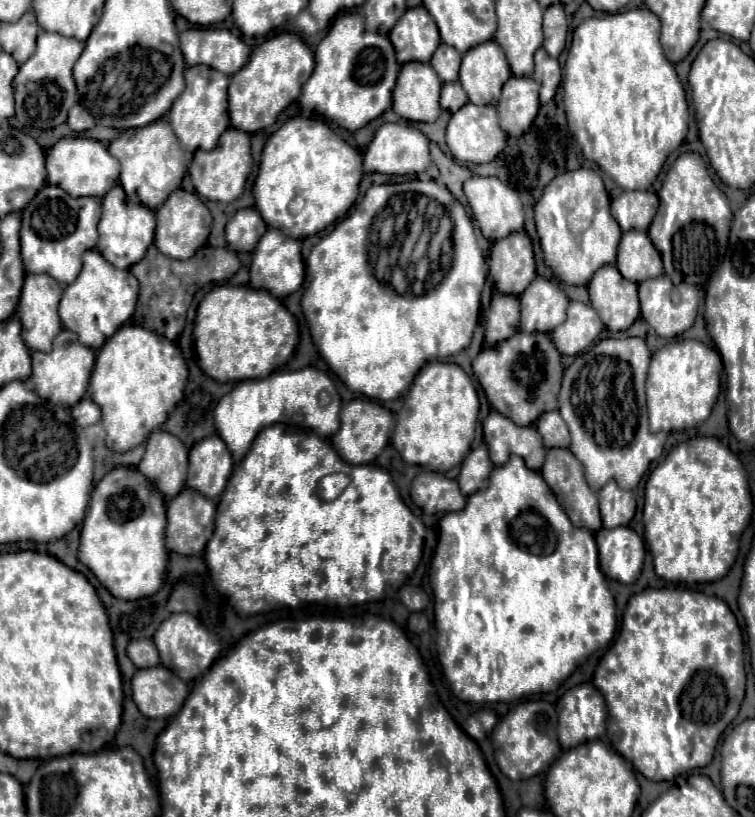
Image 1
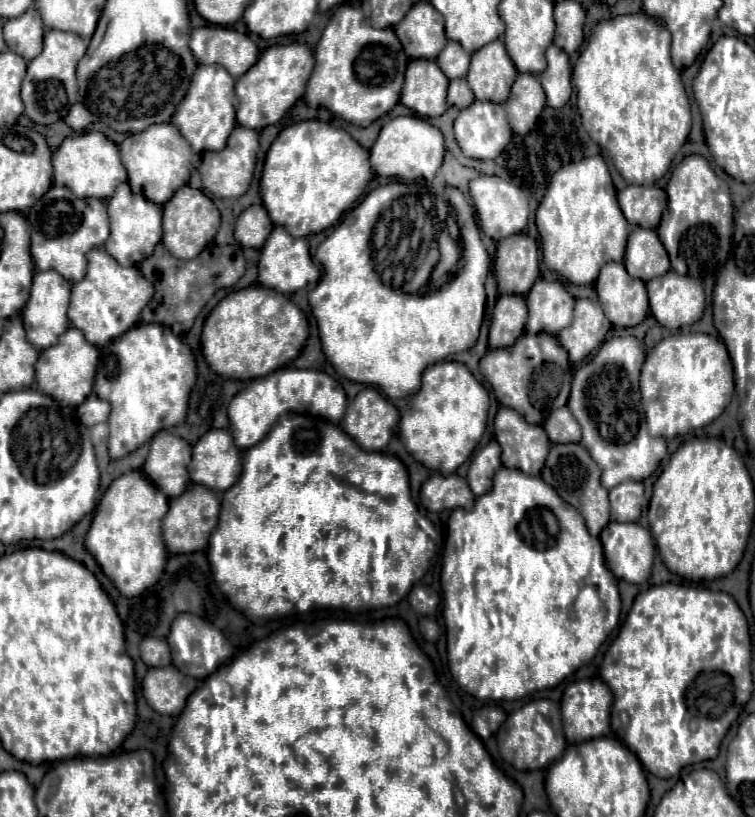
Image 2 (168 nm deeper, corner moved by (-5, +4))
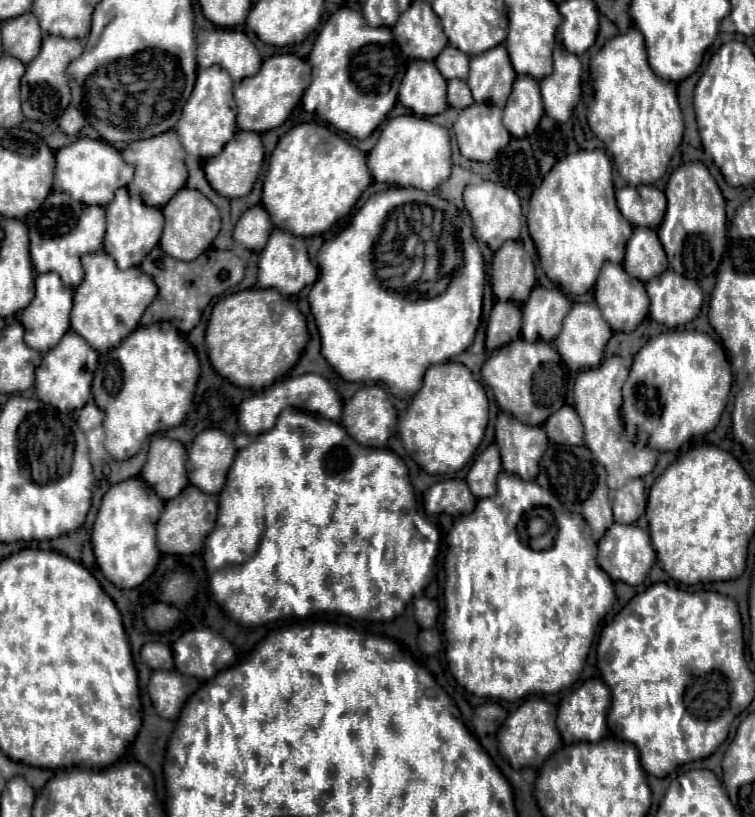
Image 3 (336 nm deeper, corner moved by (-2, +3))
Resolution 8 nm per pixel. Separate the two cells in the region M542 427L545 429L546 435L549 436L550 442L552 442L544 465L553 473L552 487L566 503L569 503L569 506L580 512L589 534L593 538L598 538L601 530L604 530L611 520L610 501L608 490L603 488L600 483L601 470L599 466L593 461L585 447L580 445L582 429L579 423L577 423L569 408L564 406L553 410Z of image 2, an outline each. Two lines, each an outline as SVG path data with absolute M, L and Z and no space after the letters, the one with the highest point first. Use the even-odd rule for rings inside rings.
M566 406L553 410L542 427L552 444L577 443L582 438L582 429Z
M580 442L552 444L544 467L553 473L554 490L566 503L569 503L569 506L580 512L589 534L593 538L598 538L601 530L604 530L611 520L610 501L608 490L600 483L601 470L589 452L580 445Z

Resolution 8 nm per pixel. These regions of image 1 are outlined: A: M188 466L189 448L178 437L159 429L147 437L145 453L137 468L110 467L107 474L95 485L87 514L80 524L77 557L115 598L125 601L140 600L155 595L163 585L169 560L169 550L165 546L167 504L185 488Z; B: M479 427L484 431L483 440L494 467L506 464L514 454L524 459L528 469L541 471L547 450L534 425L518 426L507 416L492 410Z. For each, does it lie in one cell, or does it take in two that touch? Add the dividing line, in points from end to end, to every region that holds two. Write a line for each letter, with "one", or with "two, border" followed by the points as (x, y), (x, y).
A: two, border (136, 469), (152, 483), (167, 501)
B: one

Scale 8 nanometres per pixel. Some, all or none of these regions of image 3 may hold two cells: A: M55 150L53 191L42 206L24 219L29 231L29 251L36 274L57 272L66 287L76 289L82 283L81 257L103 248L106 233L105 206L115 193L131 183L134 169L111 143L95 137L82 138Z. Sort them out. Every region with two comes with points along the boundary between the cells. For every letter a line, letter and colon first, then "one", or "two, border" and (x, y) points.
A: two, border (53, 191), (63, 191), (78, 202), (97, 204), (104, 207)

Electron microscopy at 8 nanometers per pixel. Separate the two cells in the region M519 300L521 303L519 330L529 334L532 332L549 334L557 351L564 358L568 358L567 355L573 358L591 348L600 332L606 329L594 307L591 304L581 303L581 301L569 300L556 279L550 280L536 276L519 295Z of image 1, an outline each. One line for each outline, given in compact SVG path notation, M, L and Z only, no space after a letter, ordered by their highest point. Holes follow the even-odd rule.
M536 276L519 295L521 320L519 330L532 334L544 332L551 334L564 323L567 317L569 297L562 292L556 280Z
M569 300L566 320L551 331L550 336L561 356L573 358L591 348L604 329L605 325L591 304Z

